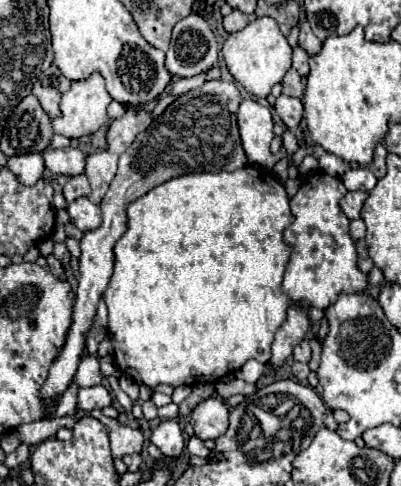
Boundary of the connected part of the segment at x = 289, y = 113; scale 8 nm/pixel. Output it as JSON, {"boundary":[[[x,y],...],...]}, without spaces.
{"boundary":[[[280,96],[276,100],[276,112],[278,116],[284,120],[286,128],[298,128],[300,122],[302,122],[302,102],[298,98],[292,98],[292,96]]]}

